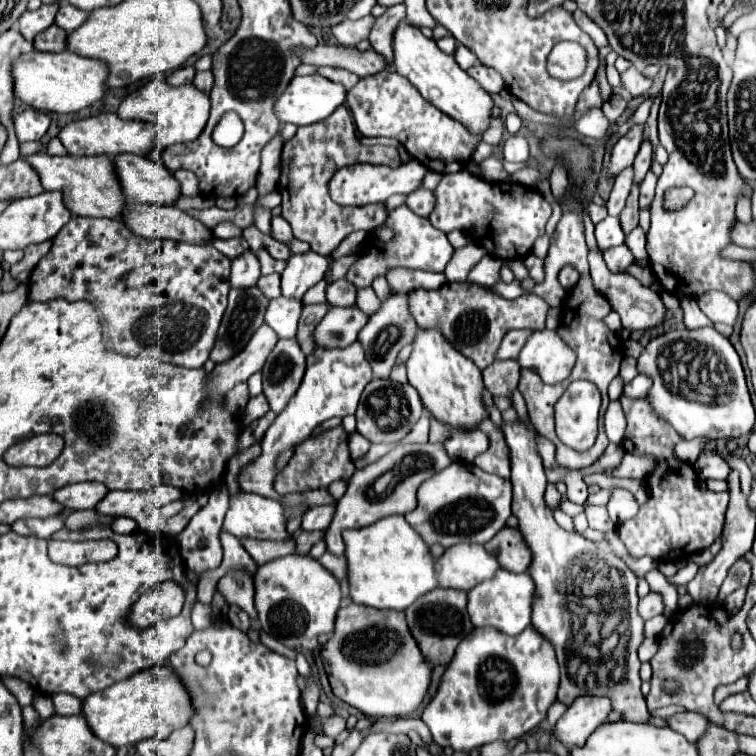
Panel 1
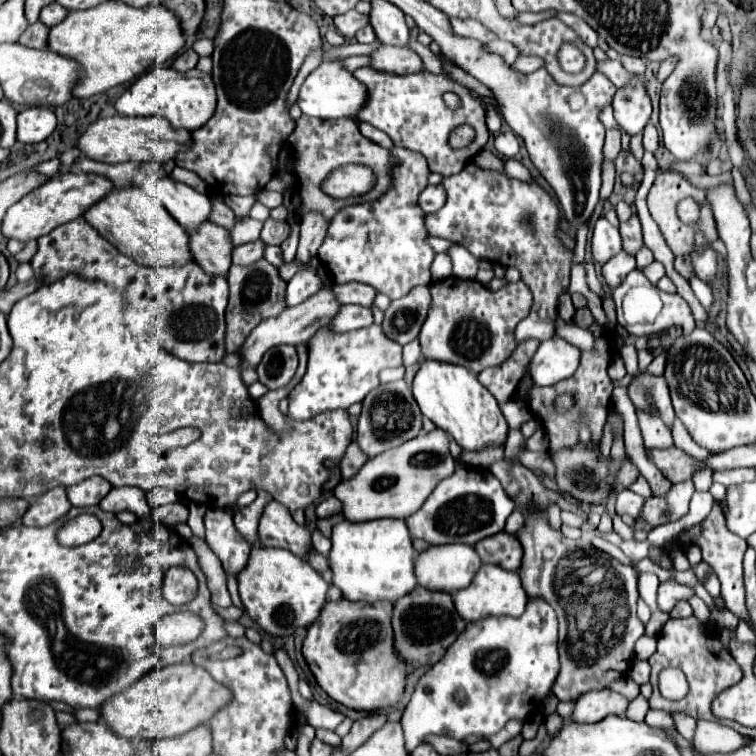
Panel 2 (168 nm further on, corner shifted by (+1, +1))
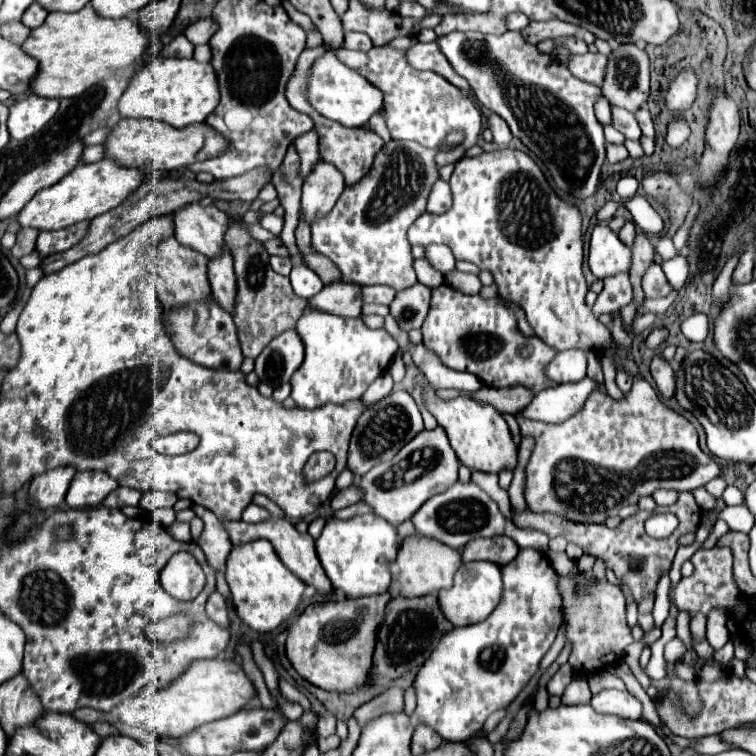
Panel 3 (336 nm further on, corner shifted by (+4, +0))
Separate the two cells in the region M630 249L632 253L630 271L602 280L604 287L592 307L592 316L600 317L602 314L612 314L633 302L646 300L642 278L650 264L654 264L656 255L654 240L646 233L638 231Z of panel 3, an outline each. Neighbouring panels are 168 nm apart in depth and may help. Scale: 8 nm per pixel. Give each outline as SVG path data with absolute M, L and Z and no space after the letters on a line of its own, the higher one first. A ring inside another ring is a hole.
M638 231L634 244L630 247L632 253L632 266L628 274L634 291L634 302L643 302L646 300L644 290L642 288L642 278L644 273L654 264L656 248L654 248L654 240L646 233Z
M619 273L602 281L604 287L592 307L592 316L612 314L634 302L634 291L628 273Z

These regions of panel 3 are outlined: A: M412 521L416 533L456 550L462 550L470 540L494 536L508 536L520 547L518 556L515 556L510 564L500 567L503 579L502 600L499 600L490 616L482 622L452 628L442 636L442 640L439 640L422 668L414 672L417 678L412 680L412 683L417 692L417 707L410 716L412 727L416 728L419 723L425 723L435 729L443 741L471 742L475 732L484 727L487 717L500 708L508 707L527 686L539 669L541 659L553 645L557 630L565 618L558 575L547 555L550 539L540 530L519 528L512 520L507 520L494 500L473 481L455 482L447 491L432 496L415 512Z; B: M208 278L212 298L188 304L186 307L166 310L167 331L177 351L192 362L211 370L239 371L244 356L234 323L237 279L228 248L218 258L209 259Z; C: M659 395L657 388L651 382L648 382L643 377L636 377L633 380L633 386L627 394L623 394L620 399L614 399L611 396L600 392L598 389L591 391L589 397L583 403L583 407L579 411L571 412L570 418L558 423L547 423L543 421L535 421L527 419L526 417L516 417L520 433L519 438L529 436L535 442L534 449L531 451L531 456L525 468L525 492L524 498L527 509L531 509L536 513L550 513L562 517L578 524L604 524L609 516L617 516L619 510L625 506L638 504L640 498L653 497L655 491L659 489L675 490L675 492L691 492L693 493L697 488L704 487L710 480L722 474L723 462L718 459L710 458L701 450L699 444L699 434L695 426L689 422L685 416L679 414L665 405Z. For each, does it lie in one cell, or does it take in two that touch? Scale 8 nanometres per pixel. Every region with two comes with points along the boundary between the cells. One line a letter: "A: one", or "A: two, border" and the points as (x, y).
A: two, border (520, 548), (535, 547), (546, 554)
B: two, border (212, 296), (222, 307), (233, 317)
C: one

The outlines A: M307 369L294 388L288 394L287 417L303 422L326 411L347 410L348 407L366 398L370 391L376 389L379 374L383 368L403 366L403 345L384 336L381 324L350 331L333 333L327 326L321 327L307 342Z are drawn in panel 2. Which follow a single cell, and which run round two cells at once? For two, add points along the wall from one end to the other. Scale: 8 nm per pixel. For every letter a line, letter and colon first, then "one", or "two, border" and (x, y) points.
A: one

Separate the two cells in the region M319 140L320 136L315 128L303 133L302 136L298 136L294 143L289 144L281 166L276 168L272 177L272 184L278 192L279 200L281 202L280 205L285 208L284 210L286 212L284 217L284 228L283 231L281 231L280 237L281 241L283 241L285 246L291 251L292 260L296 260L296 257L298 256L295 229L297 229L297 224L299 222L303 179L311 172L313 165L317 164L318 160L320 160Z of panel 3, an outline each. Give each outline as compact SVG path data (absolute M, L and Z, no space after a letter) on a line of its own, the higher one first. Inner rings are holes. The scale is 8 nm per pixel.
M315 128L298 136L294 141L297 153L301 159L300 174L305 176L311 172L314 164L317 164L319 157L319 140L320 136Z
M289 144L284 160L276 168L272 184L278 192L281 206L285 208L284 228L281 231L281 241L291 251L292 260L298 256L295 229L299 222L300 202L302 198L303 177L300 174L301 159L295 144Z

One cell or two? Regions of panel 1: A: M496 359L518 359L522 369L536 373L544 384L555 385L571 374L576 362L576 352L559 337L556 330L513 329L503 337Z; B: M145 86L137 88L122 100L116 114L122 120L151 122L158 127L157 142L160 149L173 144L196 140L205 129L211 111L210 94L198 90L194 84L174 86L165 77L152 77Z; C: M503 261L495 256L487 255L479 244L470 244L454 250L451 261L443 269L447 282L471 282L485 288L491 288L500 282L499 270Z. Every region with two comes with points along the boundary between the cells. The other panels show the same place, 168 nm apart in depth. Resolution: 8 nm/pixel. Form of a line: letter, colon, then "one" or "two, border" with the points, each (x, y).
A: two, border (532, 331), (520, 349), (518, 358)
B: one
C: two, border (485, 255), (468, 270), (467, 280)

